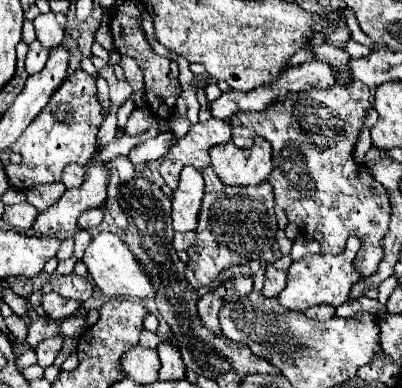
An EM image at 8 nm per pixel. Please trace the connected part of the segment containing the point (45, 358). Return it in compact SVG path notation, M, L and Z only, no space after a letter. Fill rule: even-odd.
M53 336L53 338L47 338L47 340L39 342L39 344L37 344L37 348L35 348L37 364L39 364L39 366L43 366L43 368L51 366L51 364L53 364L53 360L55 360L55 356L57 356L57 354L59 354L59 350L61 350L61 344L63 344L61 336Z

